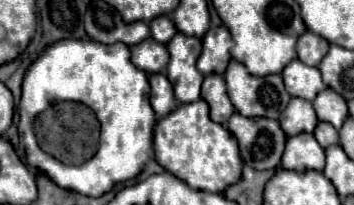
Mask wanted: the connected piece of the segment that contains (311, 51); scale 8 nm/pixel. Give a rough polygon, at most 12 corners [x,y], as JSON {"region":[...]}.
{"region":[[305,31],[297,41],[297,55],[305,65],[319,65],[329,43]]}

